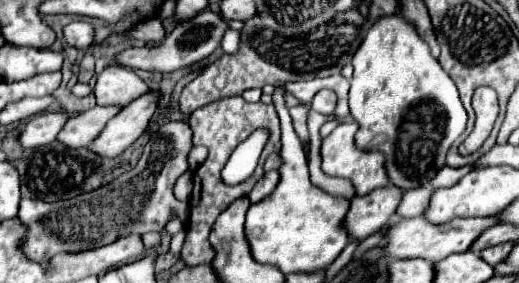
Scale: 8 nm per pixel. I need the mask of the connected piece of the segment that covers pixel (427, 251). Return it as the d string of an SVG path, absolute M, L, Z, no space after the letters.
M496 215L490 217L478 217L478 219L452 219L450 223L440 223L434 225L424 217L414 217L414 219L402 219L390 227L386 233L388 245L386 245L386 257L388 259L430 259L432 263L438 263L446 259L452 253L464 253L470 249L470 245L488 229L498 225L500 219Z

